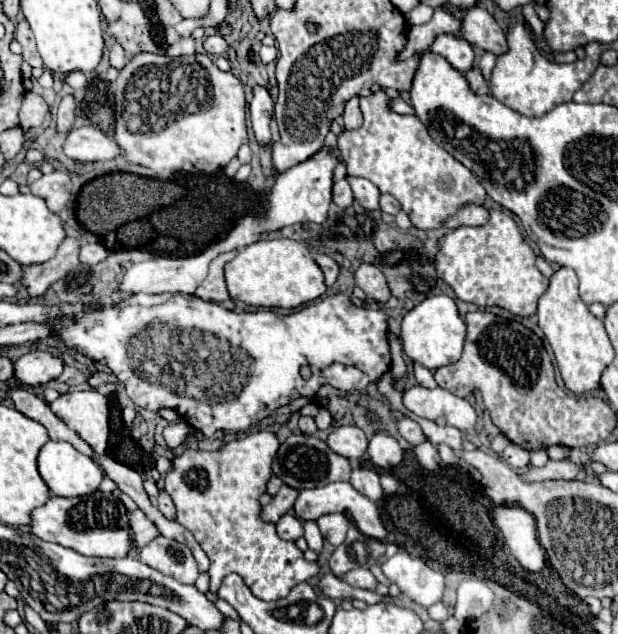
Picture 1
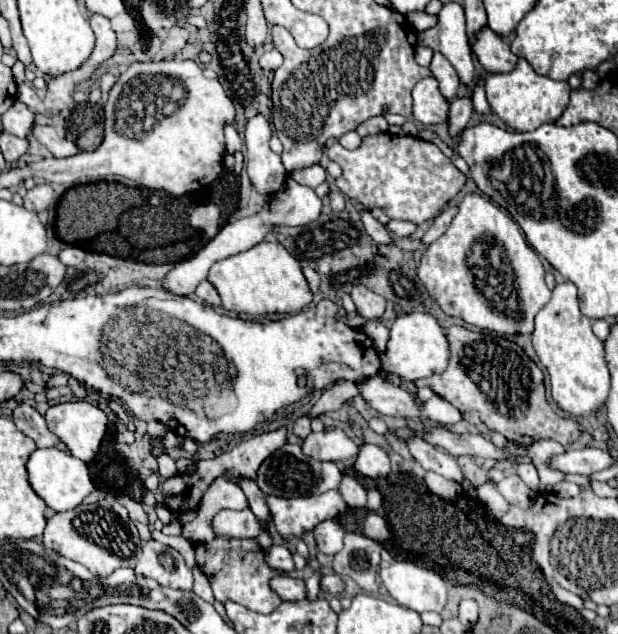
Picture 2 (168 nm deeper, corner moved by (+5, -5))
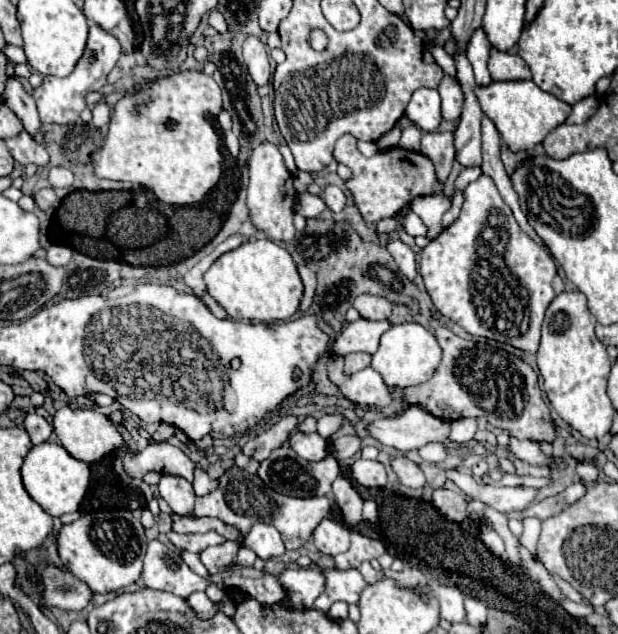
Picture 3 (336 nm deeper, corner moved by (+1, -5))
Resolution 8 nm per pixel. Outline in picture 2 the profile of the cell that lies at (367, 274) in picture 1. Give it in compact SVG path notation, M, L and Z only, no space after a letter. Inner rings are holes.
M362 285L354 287L350 297L356 303L358 313L366 319L380 319L386 311L386 299L382 299L382 295L370 291L368 287L362 287Z

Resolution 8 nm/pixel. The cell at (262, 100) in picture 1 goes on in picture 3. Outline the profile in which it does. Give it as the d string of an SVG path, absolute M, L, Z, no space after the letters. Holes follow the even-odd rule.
M262 143L254 149L250 157L250 185L248 185L248 197L246 197L246 207L248 207L248 217L252 225L260 231L264 231L272 241L284 241L288 243L294 239L294 203L296 203L296 189L292 183L292 175L284 167L284 159L278 151L276 145L272 143Z

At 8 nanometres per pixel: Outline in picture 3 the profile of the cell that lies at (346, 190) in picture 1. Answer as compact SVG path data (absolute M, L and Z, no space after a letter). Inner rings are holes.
M328 185L328 187L324 189L324 203L326 203L334 213L338 213L338 211L342 211L342 209L346 207L346 195L344 195L344 191L342 191L340 187Z

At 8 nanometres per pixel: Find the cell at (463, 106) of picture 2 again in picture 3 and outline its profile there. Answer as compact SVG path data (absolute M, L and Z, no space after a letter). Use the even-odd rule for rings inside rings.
M424 133L422 135L422 153L434 163L438 171L438 179L442 183L448 179L452 163L454 163L454 133Z

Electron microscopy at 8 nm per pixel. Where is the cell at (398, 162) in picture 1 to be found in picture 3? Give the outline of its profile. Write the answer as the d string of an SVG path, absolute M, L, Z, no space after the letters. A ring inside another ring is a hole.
M342 135L336 141L334 159L352 169L354 177L350 181L346 181L346 187L356 197L356 207L358 207L360 215L364 217L364 221L368 221L368 223L378 223L380 219L394 217L404 205L408 205L412 199L416 199L420 195L432 195L432 193L440 195L442 193L442 185L436 181L434 165L426 155L420 155L414 151L404 151L404 153L400 153L402 159L398 159L394 151L398 151L398 149L392 147L374 157L364 157L356 147L354 135Z

